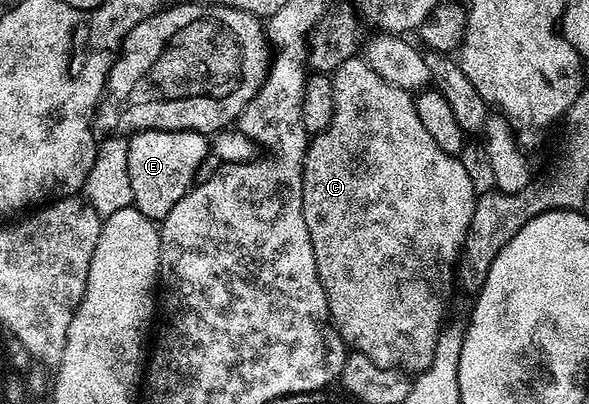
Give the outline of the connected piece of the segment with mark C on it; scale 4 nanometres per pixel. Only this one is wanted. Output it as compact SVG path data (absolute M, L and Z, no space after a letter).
M357 54L350 62L343 64L332 76L334 86L334 118L326 130L315 133L309 139L308 153L304 158L304 213L306 214L306 230L310 230L310 242L314 246L314 262L318 270L318 278L324 287L328 312L332 323L343 338L345 345L353 351L365 353L376 364L385 367L403 366L405 371L423 372L433 360L433 352L437 338L444 326L446 300L450 290L454 288L454 273L457 261L464 248L464 239L470 230L470 222L474 218L474 206L478 193L466 175L466 166L457 157L446 154L434 138L430 138L426 126L422 126L422 118L418 118L416 101L406 91L390 82L386 82L368 65L363 55Z

